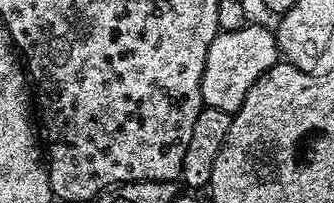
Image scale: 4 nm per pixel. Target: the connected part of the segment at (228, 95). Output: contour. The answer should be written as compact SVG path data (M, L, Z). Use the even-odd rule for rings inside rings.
M245 24L238 30L223 30L212 40L208 56L204 60L202 77L202 101L212 108L220 108L231 116L240 108L248 88L268 72L268 68L278 66L280 51L278 39L273 29Z

